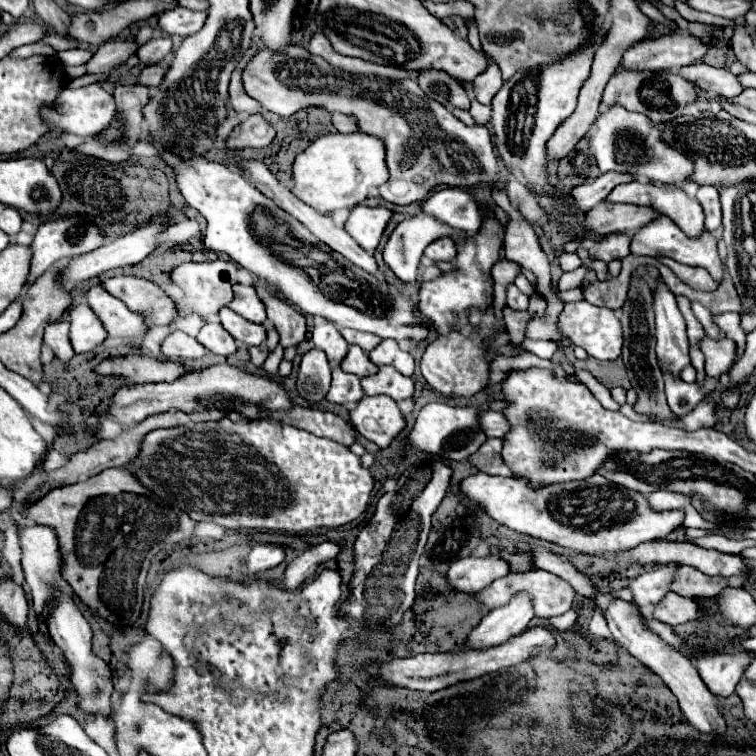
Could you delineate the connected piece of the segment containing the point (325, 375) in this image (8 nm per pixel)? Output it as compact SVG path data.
M312 349L302 357L300 371L298 371L298 393L318 403L326 397L326 391L330 389L330 361L326 359L326 353L320 349Z

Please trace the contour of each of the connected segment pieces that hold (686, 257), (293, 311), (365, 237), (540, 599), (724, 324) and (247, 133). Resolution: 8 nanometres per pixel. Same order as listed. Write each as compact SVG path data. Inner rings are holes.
M662 215L660 219L648 223L646 227L642 227L638 233L632 235L632 245L630 245L630 253L634 255L648 255L648 257L656 257L656 255L664 255L670 257L678 263L690 265L690 267L704 267L714 281L722 283L724 279L724 261L718 253L718 241L710 231L702 231L698 237L688 237L670 217Z
M276 295L264 299L264 305L268 311L268 321L276 327L280 335L280 345L284 349L300 345L306 339L306 319L296 307Z
M358 205L350 211L350 217L344 225L344 229L356 239L356 243L360 247L364 247L366 251L374 251L380 243L382 231L388 223L388 219L392 217L392 213L384 207L366 207L366 205Z
M532 569L528 573L508 573L506 577L502 579L496 579L490 587L474 593L472 597L484 605L488 611L496 609L496 607L504 607L514 595L518 593L528 593L532 597L532 607L534 607L534 615L540 617L540 619L548 619L548 617L556 617L556 615L562 615L570 609L572 605L572 599L576 595L576 591L564 581L560 579L558 575L554 573L548 573L548 571L542 571L542 569Z
M722 313L718 317L714 317L714 321L718 323L718 327L726 333L726 337L734 339L738 345L738 357L744 351L744 341L746 341L746 331L740 325L740 315L738 313Z
M250 115L246 121L236 125L226 139L228 149L246 149L246 147L266 147L274 139L274 127L264 121L262 115Z

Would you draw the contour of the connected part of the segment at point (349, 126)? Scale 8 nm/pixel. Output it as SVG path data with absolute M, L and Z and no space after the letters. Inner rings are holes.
M332 113L332 125L334 125L340 133L354 133L354 131L358 131L358 121L354 121L352 115Z

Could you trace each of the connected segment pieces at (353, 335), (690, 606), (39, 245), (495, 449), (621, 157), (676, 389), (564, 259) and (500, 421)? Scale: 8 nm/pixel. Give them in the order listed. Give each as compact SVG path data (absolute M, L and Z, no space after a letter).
M340 329L342 337L348 341L348 343L354 343L354 345L360 345L366 353L372 351L372 347L376 347L382 339L378 335L372 335L372 333L360 333L360 331L354 331L354 329Z
M670 591L656 603L652 617L662 623L668 623L668 625L680 625L690 619L700 619L702 613L694 599L686 599L686 597L676 595L674 591Z
M66 217L66 219L46 221L44 225L40 225L40 229L34 235L34 241L30 245L32 259L30 259L30 273L28 273L28 279L26 279L26 287L30 287L42 273L56 267L58 263L68 261L68 259L72 259L76 255L88 253L88 251L100 247L102 243L104 243L104 237L96 229L96 225L92 225L90 221L86 221L82 217Z
M486 439L486 443L482 443L482 447L468 457L468 463L488 475L512 477L510 469L504 465L500 457L500 447L502 447L502 439Z
M610 107L604 115L596 119L592 131L588 131L590 149L596 155L596 163L602 173L606 171L620 171L632 173L636 179L646 179L654 183L682 183L686 175L692 171L690 159L678 155L674 149L666 147L660 137L660 129L656 123L646 119L644 115L630 113L624 107Z
M664 375L664 381L666 381L668 407L678 417L684 417L686 413L690 413L706 397L706 393L710 393L716 387L716 379L710 379L710 377L704 381L702 387L698 387L696 383L684 383L680 379L672 379L668 375Z
M562 253L562 255L558 257L558 261L560 261L560 267L562 267L565 272L574 271L582 265L582 261L576 253Z
M480 411L478 425L488 437L504 437L508 433L508 421L502 413L496 411Z

